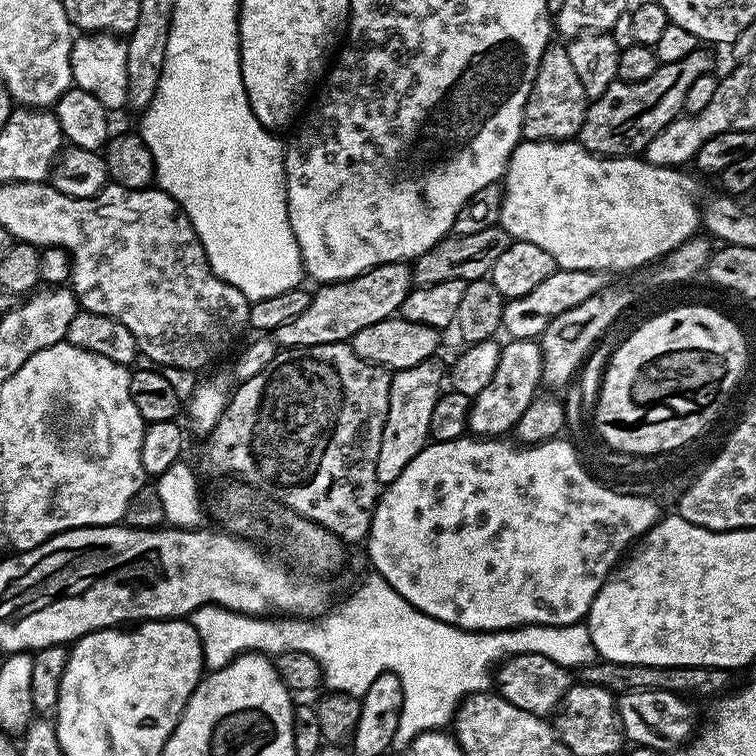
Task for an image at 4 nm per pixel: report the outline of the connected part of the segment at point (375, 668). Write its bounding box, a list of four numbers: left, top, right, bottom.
[190,570,597,746]

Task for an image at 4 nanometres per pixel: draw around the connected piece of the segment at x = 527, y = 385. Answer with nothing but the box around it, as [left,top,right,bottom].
[468,339,542,438]

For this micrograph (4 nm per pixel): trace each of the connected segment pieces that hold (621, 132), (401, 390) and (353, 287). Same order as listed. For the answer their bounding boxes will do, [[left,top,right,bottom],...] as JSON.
[[578,50,712,156],[378,358,446,486],[275,260,413,350]]

